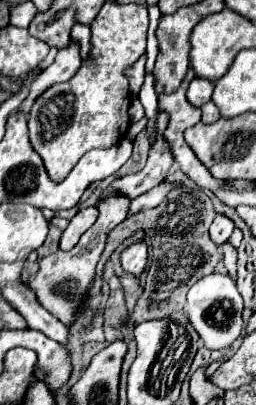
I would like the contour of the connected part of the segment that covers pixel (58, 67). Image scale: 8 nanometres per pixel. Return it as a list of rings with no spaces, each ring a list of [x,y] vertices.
[[[70,42],[68,48],[62,48],[56,54],[56,60],[32,82],[30,86],[30,94],[28,98],[18,106],[18,112],[28,114],[32,108],[32,100],[36,100],[36,96],[40,96],[40,92],[46,92],[50,88],[50,84],[58,84],[58,82],[68,82],[80,68],[82,60],[80,60],[80,48],[78,42]]]

